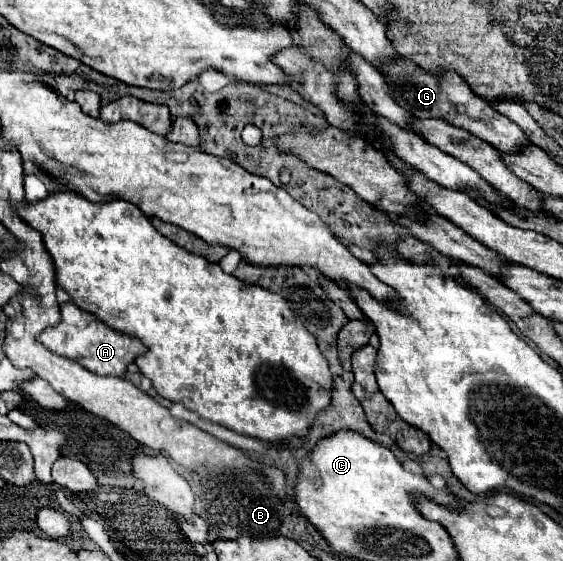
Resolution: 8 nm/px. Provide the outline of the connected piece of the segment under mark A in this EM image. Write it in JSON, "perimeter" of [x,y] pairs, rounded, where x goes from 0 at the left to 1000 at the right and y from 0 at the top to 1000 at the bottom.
{"perimeter":[[[114,538],[107,542],[110,553],[110,570],[92,581],[82,585],[67,606],[92,627],[128,638],[139,649],[146,649],[153,660],[167,663],[167,667],[181,667],[181,670],[220,670],[224,652],[238,645],[242,635],[259,627],[259,617],[249,606],[238,606],[234,599],[224,599],[220,592],[199,588],[192,585],[185,574],[178,574],[167,560],[142,553],[135,542],[128,538]]]}

